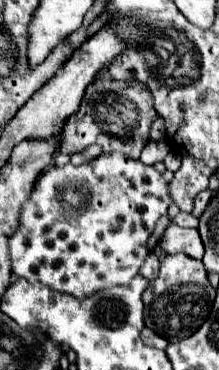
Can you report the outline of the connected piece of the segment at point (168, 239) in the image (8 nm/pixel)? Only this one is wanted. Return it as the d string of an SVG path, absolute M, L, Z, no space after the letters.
M171 223L161 239L161 249L167 253L187 253L193 259L203 257L203 243L197 233L197 229L183 229L175 223Z

